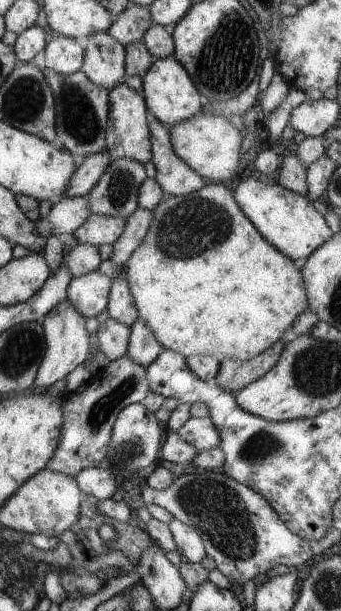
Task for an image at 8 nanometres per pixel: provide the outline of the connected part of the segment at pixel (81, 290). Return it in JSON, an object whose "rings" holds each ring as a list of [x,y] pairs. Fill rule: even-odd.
{"rings":[[[100,271],[73,277],[66,290],[66,300],[77,308],[81,316],[97,316],[107,308],[111,284],[112,279]]]}

